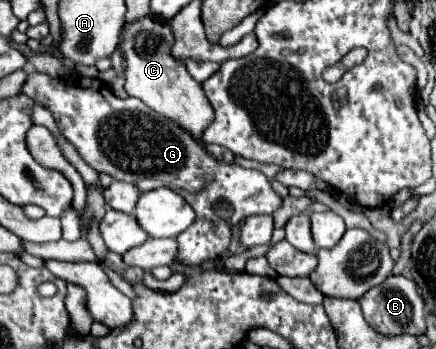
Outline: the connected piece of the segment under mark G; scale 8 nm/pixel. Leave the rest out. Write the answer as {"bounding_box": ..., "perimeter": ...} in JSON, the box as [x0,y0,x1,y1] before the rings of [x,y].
{"bounding_box":[22,72,282,266],"perimeter":[[[30,72],[30,80],[26,80],[26,88],[22,90],[22,94],[30,96],[32,100],[40,100],[54,114],[56,124],[66,136],[66,140],[70,140],[78,148],[80,156],[96,172],[106,172],[116,180],[132,182],[140,188],[140,192],[166,186],[178,192],[188,204],[190,194],[194,196],[196,220],[182,234],[176,236],[178,252],[174,260],[182,266],[200,266],[206,260],[218,260],[220,256],[224,256],[224,252],[230,246],[230,234],[228,238],[224,236],[224,224],[234,228],[242,218],[248,218],[252,214],[274,214],[282,206],[282,198],[272,190],[268,178],[262,172],[246,170],[238,164],[218,164],[212,156],[208,156],[202,144],[198,144],[190,134],[174,126],[172,120],[166,120],[164,116],[150,112],[150,108],[146,108],[146,104],[142,104],[140,100],[116,98],[108,88],[108,84],[100,82],[98,78],[82,78],[82,76],[50,78],[46,74]]]}

